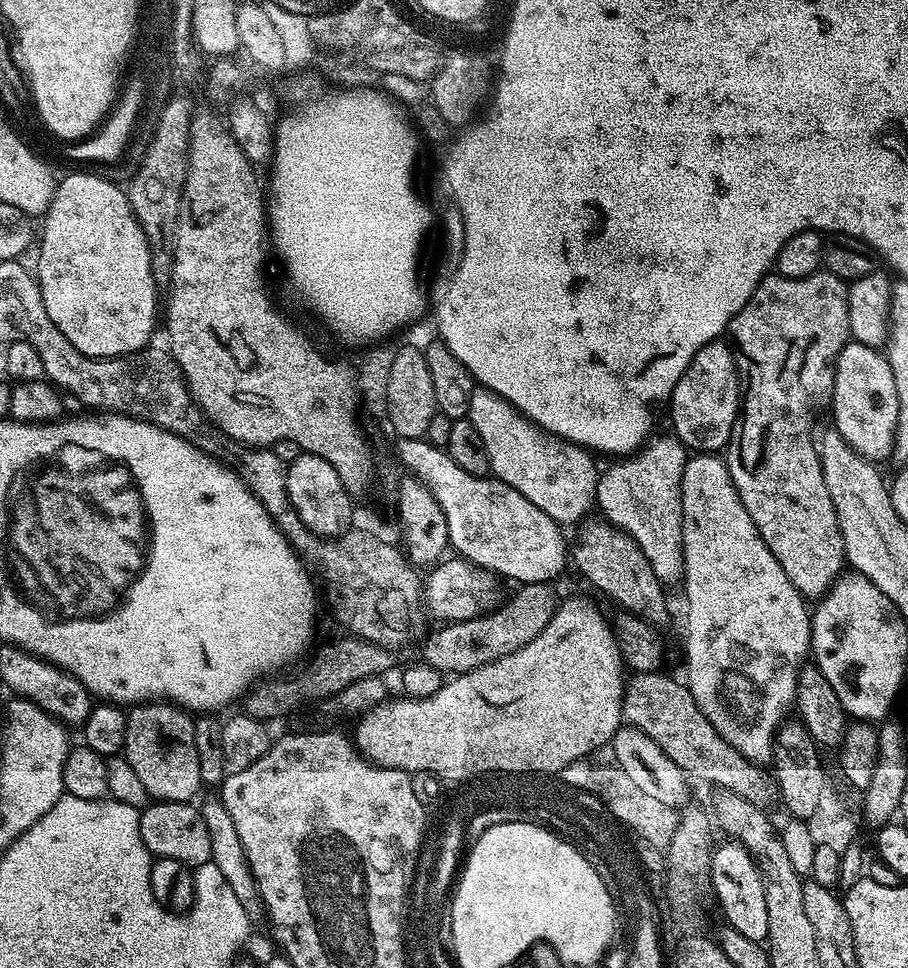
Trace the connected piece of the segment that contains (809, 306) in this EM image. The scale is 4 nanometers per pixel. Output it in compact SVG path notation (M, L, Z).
M823 270L801 280L769 274L756 287L750 302L729 322L726 336L736 358L742 393L740 413L726 449L728 473L742 506L762 534L762 542L778 558L778 566L786 570L786 578L801 596L819 598L836 583L846 564L834 502L830 502L830 490L826 490L818 440L812 437L812 431L816 415L832 403L838 354L850 342L848 284Z

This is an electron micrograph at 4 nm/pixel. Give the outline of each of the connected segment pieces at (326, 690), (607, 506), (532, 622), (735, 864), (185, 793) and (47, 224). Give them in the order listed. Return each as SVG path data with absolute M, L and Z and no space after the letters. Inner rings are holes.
M345 636L335 643L328 643L324 645L311 660L308 670L294 680L288 680L286 682L280 682L278 684L272 684L276 682L270 682L270 684L259 685L256 689L253 689L245 699L246 708L245 713L254 717L256 720L263 720L265 722L271 722L282 718L304 706L310 704L316 704L320 700L326 702L350 686L354 681L360 681L362 678L385 675L384 672L392 669L396 664L396 654L389 648L379 647L377 644L372 644L368 640L363 640L360 637Z
M653 435L639 450L604 468L599 473L594 504L604 511L601 512L603 519L609 524L630 533L642 554L646 554L661 584L671 586L684 575L684 515L680 491L690 452L676 435L667 435Z
M549 583L521 585L508 602L470 620L453 621L443 625L426 642L423 659L442 674L472 672L476 668L521 649L546 628L556 612L558 599ZM452 672L452 673L448 673Z
M724 842L715 849L712 855L711 891L714 900L720 903L724 911L727 927L738 930L742 938L750 938L757 942L767 941L768 927L766 926L766 900L762 890L763 878L756 869L752 856L740 844Z
M145 702L129 707L122 755L134 769L149 797L159 802L188 802L202 785L198 774L198 746L194 746L196 720L185 709L167 702Z
M72 172L68 177L61 179L56 186L53 200L48 206L47 212L42 216L44 221L44 233L39 233L38 248L40 244L40 257L34 264L34 275L40 282L42 302L46 306L46 314L50 314L50 322L66 334L66 338L83 356L126 356L149 347L152 331L156 328L156 284L158 277L152 273L152 250L148 247L146 238L142 234L136 215L132 213L132 207L128 201L127 191L119 183L112 183L104 174L95 176L92 172Z

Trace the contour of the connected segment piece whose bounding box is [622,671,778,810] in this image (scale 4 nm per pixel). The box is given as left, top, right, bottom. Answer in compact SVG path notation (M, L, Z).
M663 671L641 672L627 681L622 701L623 719L631 727L645 732L660 747L662 754L666 754L666 758L670 758L670 762L679 766L691 779L693 776L708 784L716 783L717 789L738 794L759 808L771 809L771 804L775 805L778 800L771 771L764 769L763 772L759 763L747 760L717 734L706 714L698 710L698 702L694 702L687 683L680 681L679 684L674 677L664 675Z

